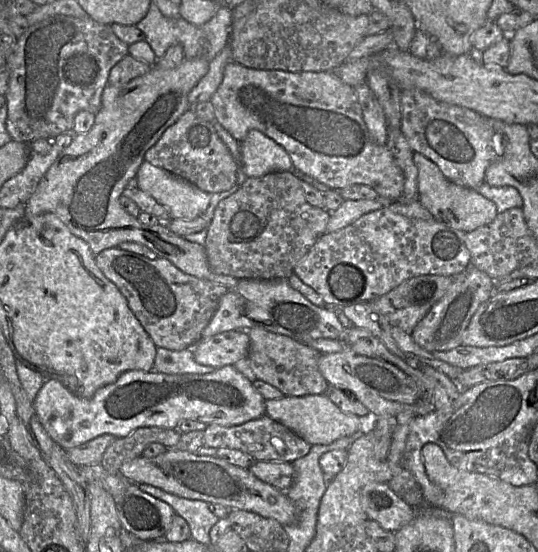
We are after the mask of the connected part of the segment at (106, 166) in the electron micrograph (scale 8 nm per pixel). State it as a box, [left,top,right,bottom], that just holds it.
[25,58,211,280]

